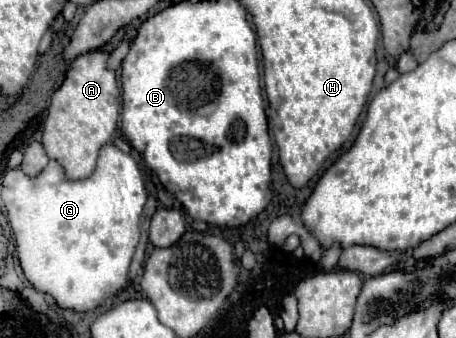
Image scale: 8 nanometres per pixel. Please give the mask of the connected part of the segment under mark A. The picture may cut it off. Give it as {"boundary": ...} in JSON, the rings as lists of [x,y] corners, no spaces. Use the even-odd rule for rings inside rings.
{"boundary":[[[97,48],[79,54],[69,62],[63,84],[55,90],[49,106],[49,114],[43,128],[43,146],[49,158],[61,162],[67,170],[67,178],[87,178],[95,170],[97,154],[105,146],[115,130],[119,118],[119,86],[115,70],[107,68],[111,52]]]}

